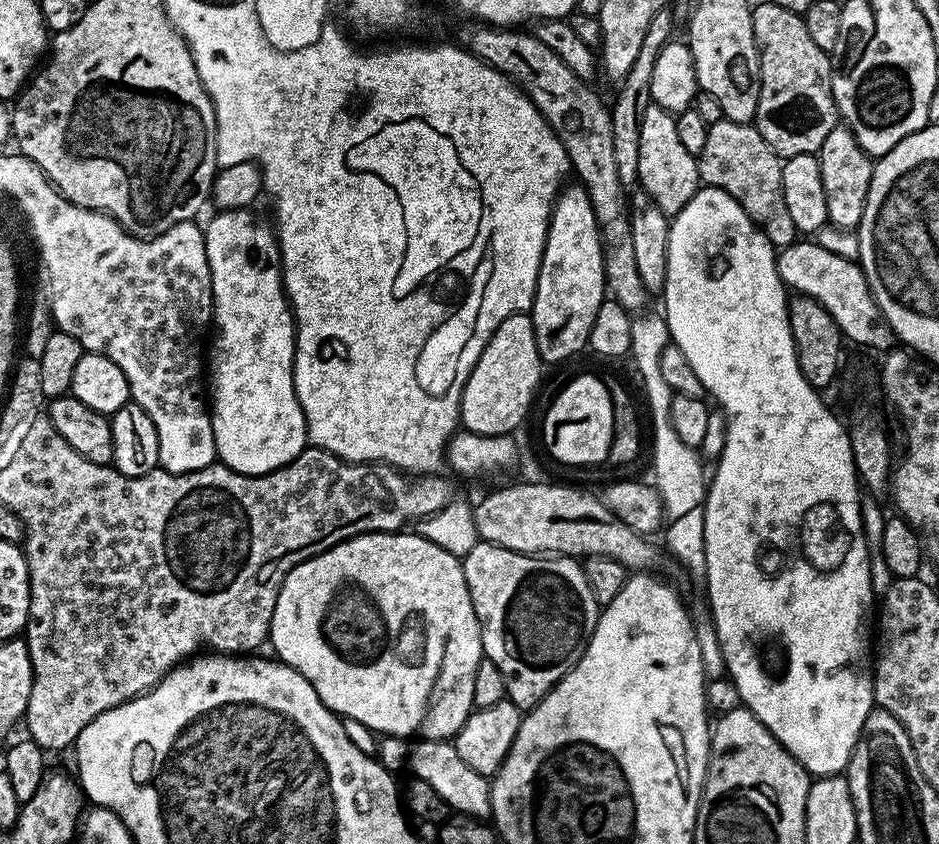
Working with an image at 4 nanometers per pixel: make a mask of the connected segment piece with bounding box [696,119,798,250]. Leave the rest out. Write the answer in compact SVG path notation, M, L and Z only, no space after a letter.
M726 119L709 124L706 146L696 165L701 181L707 187L722 190L738 201L742 210L746 210L748 217L766 234L773 248L779 250L796 243L798 233L782 194L784 165L781 157L776 155L766 138L762 138L760 131L752 124L739 124Z

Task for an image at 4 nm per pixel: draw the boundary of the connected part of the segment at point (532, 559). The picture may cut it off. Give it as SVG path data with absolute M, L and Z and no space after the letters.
M477 542L462 558L468 593L480 623L487 660L502 670L506 699L521 710L531 710L582 658L602 611L586 582L581 561L559 554L529 554L506 550L497 544Z

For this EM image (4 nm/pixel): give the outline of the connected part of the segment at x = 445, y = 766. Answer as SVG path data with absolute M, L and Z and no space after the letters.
M384 736L378 744L378 759L380 765L393 774L399 774L404 767L408 767L415 779L430 782L430 786L442 794L453 813L477 818L491 817L492 786L489 777L478 774L478 770L470 770L470 766L466 766L466 762L462 762L462 757L458 755L455 743L448 740Z

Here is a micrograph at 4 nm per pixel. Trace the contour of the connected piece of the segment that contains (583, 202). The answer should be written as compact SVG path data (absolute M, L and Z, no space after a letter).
M570 184L561 187L552 206L544 257L536 283L536 297L532 299L530 309L540 358L545 365L568 360L575 352L588 348L590 326L594 326L598 306L602 306L606 299L605 246L596 224L594 206L583 184Z

